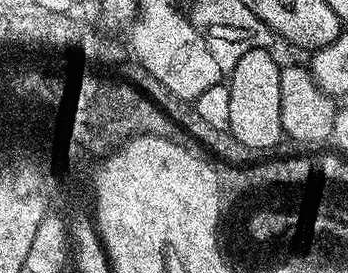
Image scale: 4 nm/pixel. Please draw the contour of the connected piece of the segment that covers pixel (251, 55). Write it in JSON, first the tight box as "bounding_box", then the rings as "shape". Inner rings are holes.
{"bounding_box":[227,48,282,150],"shape":[[[266,48],[246,50],[234,66],[227,81],[230,94],[230,124],[228,130],[244,147],[253,150],[272,148],[282,140],[282,94],[280,93],[280,69]]]}

